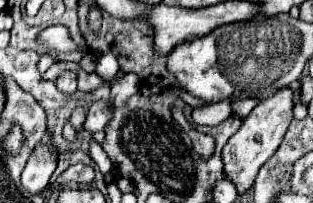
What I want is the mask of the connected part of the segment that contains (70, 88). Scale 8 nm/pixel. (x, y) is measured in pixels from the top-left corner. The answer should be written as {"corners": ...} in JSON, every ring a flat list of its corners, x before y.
{"corners":[[64,72,58,76,56,80,58,90,62,90,62,94,74,94,76,92,76,74,74,72]]}

